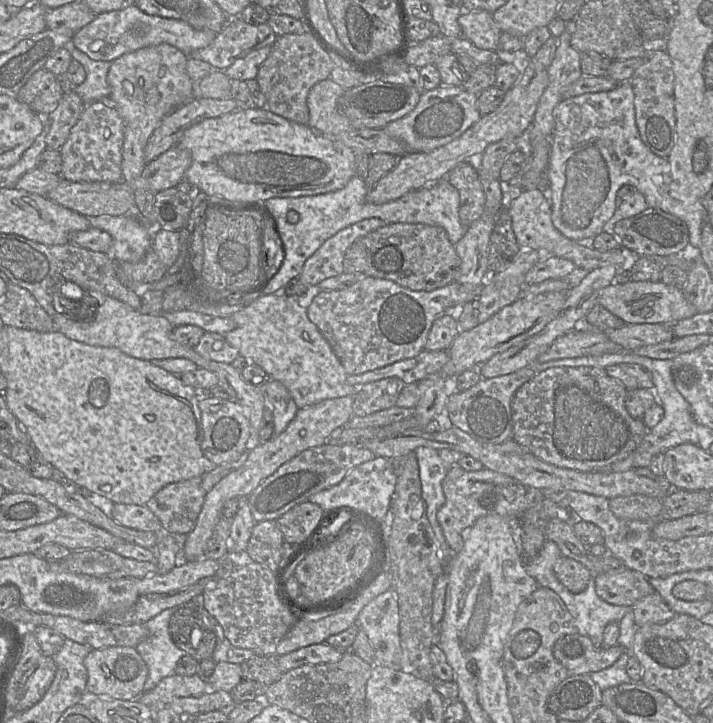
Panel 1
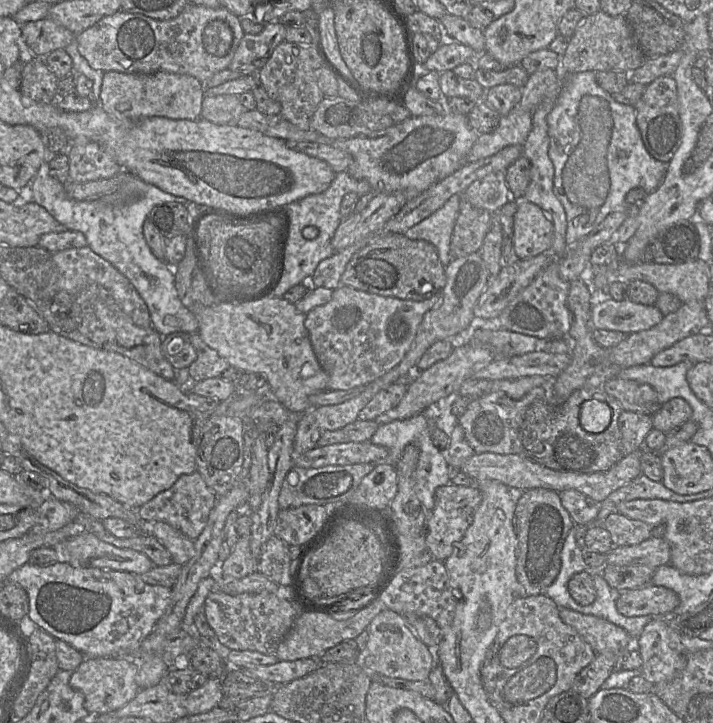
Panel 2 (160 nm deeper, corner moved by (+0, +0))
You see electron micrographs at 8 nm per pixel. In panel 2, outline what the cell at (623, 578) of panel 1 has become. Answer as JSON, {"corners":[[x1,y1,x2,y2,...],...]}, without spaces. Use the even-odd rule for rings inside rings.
{"corners":[[653,584,619,592,616,608,625,617,667,617,680,603,677,593,673,590]]}

